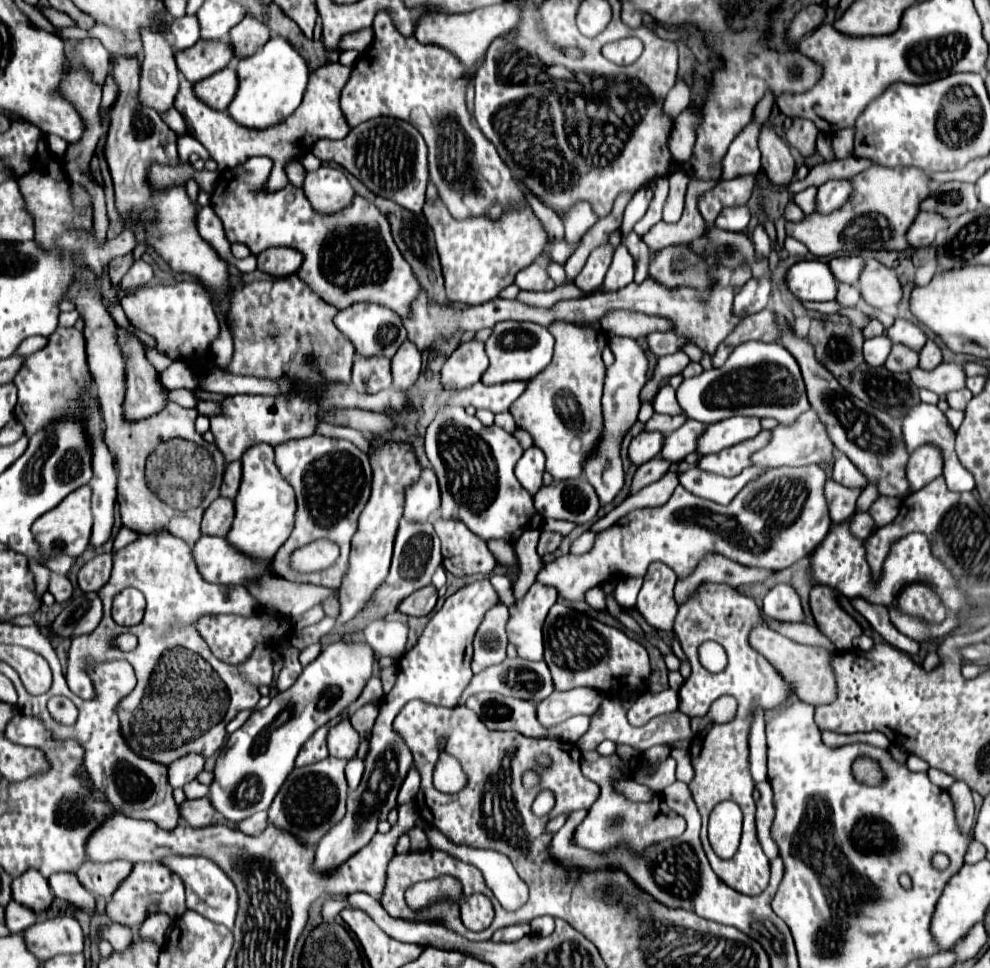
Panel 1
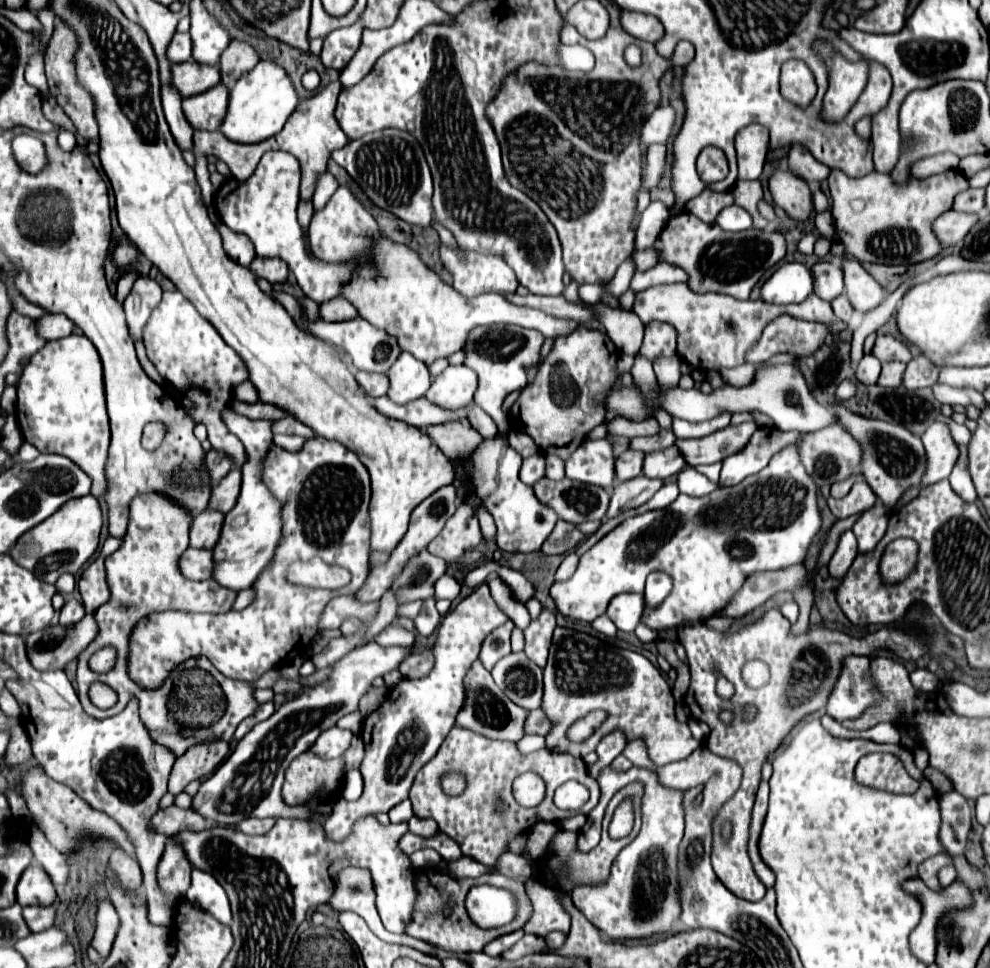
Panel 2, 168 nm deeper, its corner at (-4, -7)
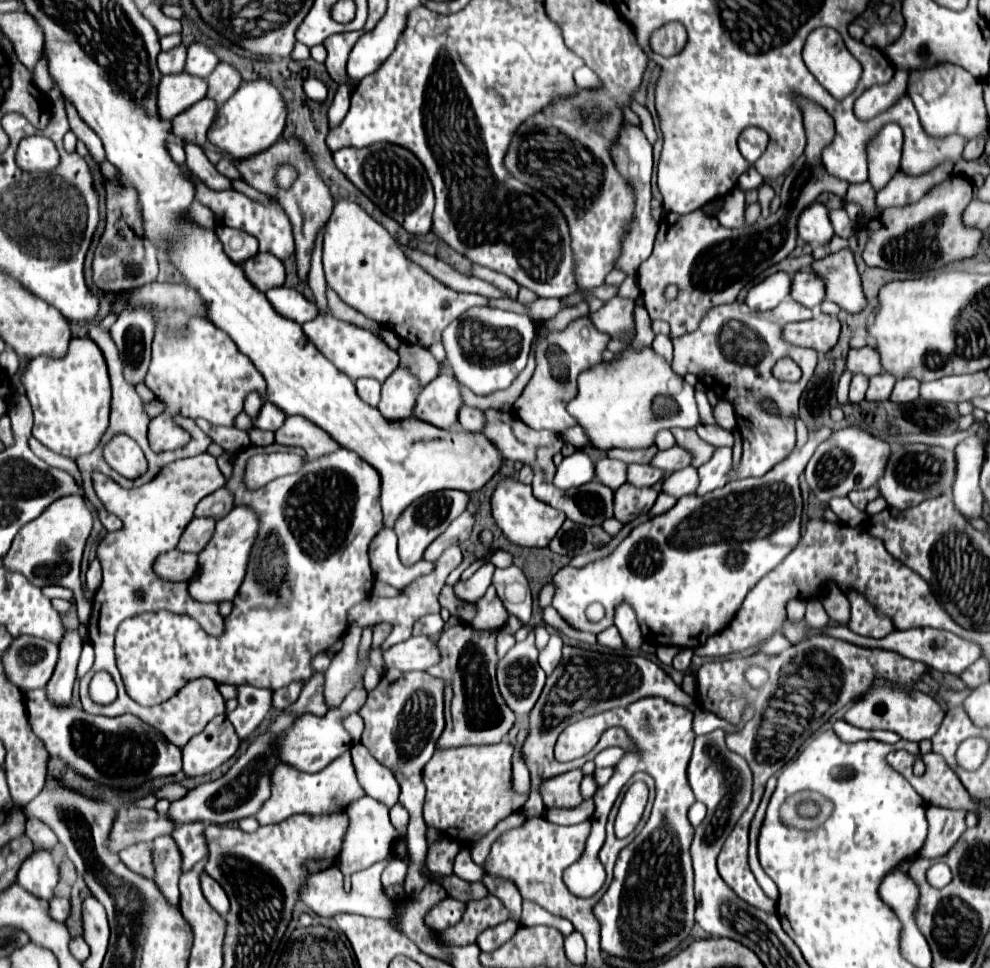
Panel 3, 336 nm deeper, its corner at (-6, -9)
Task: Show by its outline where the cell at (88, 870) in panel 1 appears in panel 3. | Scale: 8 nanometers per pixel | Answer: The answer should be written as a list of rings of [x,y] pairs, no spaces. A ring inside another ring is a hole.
[[[142,842],[136,846],[128,846],[120,852],[120,860],[136,874],[144,878],[152,878],[152,848],[150,844]]]

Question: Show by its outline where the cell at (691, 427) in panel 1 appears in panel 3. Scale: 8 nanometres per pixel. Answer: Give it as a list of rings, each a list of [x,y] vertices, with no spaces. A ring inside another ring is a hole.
[[[632,464],[632,466],[628,466],[628,480],[626,480],[626,484],[632,484],[636,488],[646,488],[646,486],[656,484],[662,476],[664,476],[662,470],[652,468],[648,464],[644,464],[644,466]]]

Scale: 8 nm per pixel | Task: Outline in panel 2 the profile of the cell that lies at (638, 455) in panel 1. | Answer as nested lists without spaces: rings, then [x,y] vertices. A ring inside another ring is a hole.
[[[626,450],[616,460],[616,482],[626,482],[642,474],[644,454],[640,450]]]

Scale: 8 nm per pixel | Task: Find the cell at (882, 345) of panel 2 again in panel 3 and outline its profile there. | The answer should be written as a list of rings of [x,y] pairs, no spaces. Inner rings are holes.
[[[872,346],[850,350],[846,356],[846,370],[850,374],[864,374],[864,376],[880,374],[882,366],[880,366],[878,352]]]

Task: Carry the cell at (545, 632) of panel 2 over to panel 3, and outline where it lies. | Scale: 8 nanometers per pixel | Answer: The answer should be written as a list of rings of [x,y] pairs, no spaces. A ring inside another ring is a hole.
[[[552,634],[550,644],[540,652],[540,666],[546,672],[546,676],[552,674],[552,670],[560,662],[560,656],[562,656],[562,638],[560,634]]]

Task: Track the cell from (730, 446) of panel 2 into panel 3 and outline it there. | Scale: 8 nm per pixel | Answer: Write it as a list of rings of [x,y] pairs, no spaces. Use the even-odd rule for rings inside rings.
[[[674,446],[674,448],[664,450],[664,452],[658,450],[650,464],[656,466],[656,468],[660,468],[660,470],[666,472],[666,474],[672,474],[672,472],[676,472],[676,470],[682,470],[682,468],[690,466],[690,454],[688,454],[684,448]]]

